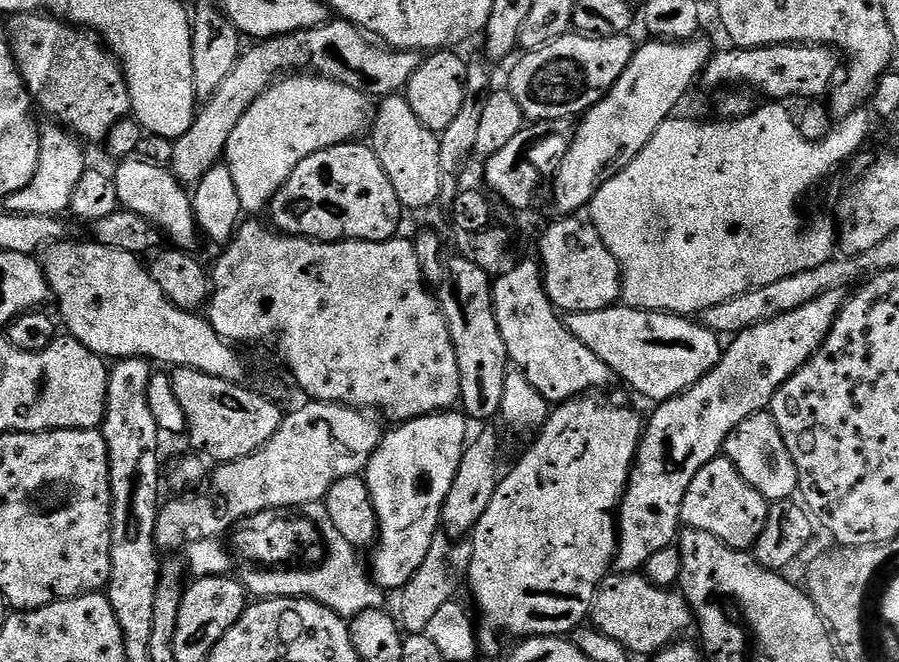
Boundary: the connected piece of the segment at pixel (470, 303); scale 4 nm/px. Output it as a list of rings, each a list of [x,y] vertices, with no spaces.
[[[452,254],[446,260],[446,279],[439,289],[440,309],[450,326],[454,350],[458,354],[460,375],[460,403],[463,415],[469,421],[492,420],[501,415],[502,394],[505,393],[507,370],[510,367],[506,342],[498,330],[492,305],[493,277],[474,261]]]

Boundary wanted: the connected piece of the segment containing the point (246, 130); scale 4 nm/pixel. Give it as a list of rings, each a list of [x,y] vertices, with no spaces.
[[[288,74],[271,84],[255,102],[242,114],[242,122],[234,126],[234,134],[230,134],[230,142],[226,142],[223,163],[228,165],[234,178],[234,186],[238,189],[238,202],[241,213],[260,214],[269,207],[280,187],[290,178],[292,171],[310,154],[318,154],[318,150],[326,150],[335,144],[347,144],[355,141],[360,131],[370,124],[369,97],[363,92],[354,90],[337,80],[319,74]]]

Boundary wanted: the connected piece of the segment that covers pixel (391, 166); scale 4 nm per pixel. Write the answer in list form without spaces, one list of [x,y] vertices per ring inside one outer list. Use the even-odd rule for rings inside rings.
[[[407,95],[386,96],[379,104],[380,109],[377,112],[375,109],[374,119],[370,124],[370,147],[376,151],[378,162],[382,162],[386,178],[390,178],[390,186],[394,186],[394,194],[398,194],[401,209],[428,208],[440,200],[440,187],[444,177],[439,135],[418,122],[418,114],[414,114]]]

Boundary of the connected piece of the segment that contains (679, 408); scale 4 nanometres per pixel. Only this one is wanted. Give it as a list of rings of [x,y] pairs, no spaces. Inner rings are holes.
[[[835,288],[806,302],[806,306],[798,306],[798,310],[778,314],[778,318],[763,320],[745,332],[735,333],[731,337],[732,345],[723,349],[720,361],[698,383],[690,386],[680,396],[661,400],[653,407],[656,409],[653,410],[652,417],[647,417],[640,448],[632,463],[632,477],[628,480],[624,499],[618,509],[618,547],[614,561],[617,573],[639,573],[654,553],[677,543],[682,528],[680,507],[686,498],[690,482],[694,482],[694,474],[698,474],[698,470],[702,470],[702,466],[711,460],[717,459],[724,451],[728,435],[742,422],[746,422],[746,418],[765,411],[771,405],[776,391],[819,350],[840,316],[840,307],[845,299],[845,293]]]

